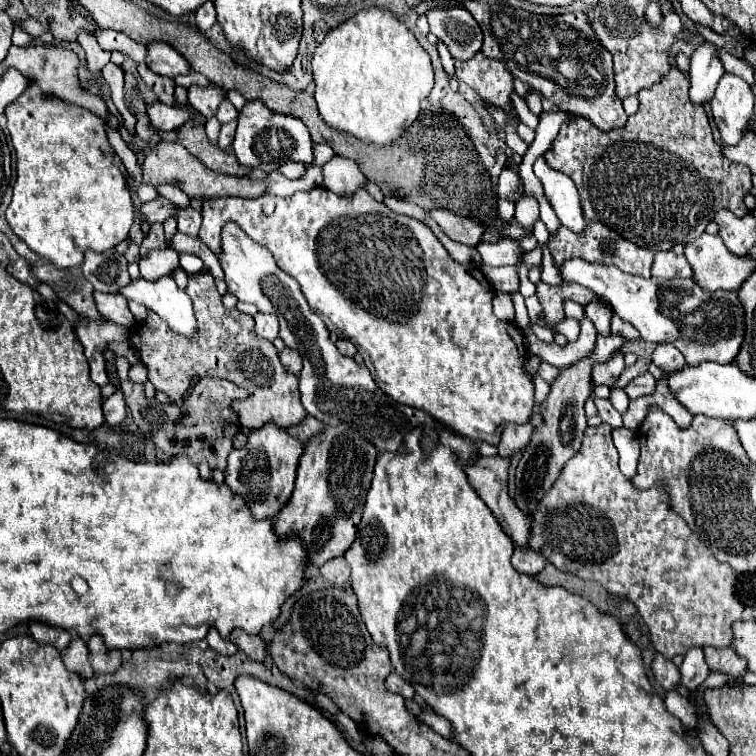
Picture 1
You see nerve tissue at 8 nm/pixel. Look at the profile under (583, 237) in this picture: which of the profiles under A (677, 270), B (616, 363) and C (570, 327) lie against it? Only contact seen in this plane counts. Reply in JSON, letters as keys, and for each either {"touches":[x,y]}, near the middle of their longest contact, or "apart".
{"A":{"touches":[651,263]},"B":"apart","C":"apart"}

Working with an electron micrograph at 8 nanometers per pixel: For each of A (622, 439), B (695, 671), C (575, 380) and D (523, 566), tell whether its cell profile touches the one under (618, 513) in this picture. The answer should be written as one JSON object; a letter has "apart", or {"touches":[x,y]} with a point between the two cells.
{"A":{"touches":[618,456]},"B":{"touches":[692,648]},"C":{"touches":[559,474]},"D":{"touches":[540,553]}}

